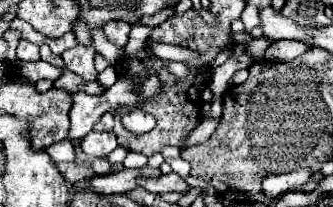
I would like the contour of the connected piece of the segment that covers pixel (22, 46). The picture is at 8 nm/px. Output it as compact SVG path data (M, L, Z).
M20 39L18 49L16 49L16 57L18 57L18 61L40 61L38 45L34 45L26 39Z

